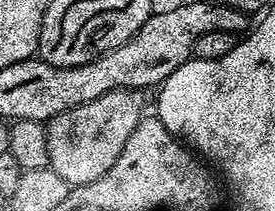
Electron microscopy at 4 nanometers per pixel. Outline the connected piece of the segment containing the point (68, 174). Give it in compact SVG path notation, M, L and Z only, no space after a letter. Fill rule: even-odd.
M114 90L89 104L53 116L47 127L47 161L49 168L67 182L68 187L84 186L109 172L125 148L125 140L137 128L141 111L134 93Z

